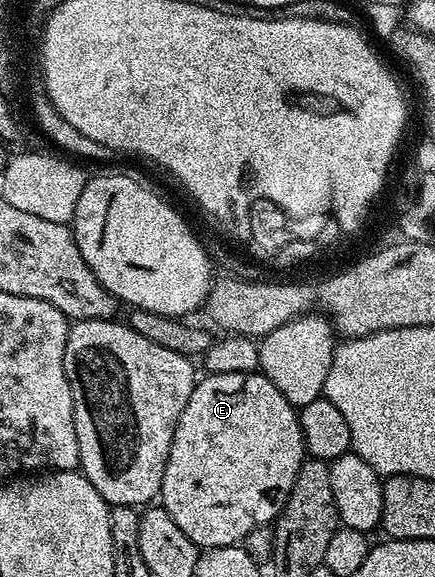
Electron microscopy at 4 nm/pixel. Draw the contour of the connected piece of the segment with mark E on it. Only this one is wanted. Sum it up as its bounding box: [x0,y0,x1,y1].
[159,371,307,549]

